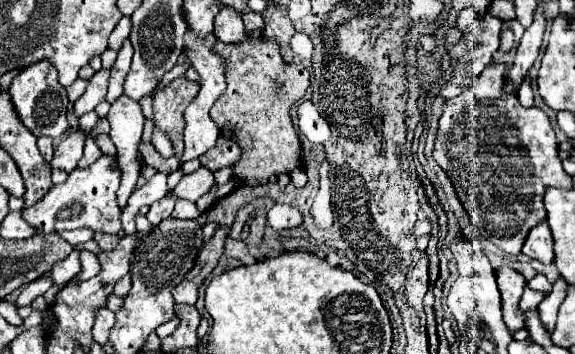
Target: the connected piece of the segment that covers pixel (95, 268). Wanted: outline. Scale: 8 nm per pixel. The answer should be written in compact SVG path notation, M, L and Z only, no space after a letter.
M81 250L81 272L79 272L79 280L93 278L99 270L101 270L101 266L99 266L99 262L95 262L93 252Z

